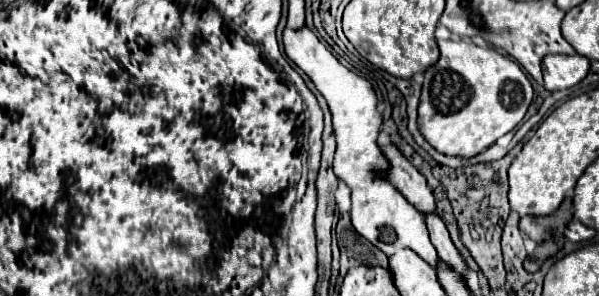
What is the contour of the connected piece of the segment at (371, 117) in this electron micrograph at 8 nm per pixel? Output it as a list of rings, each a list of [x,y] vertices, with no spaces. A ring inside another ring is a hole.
[[[307,27],[301,31],[285,29],[283,45],[287,57],[309,75],[309,79],[315,83],[317,91],[325,97],[331,109],[333,131],[337,137],[333,171],[351,189],[351,223],[355,231],[373,245],[377,245],[389,257],[397,249],[407,247],[415,251],[419,257],[423,257],[433,269],[437,269],[439,255],[429,239],[425,219],[421,217],[421,213],[417,213],[417,209],[413,209],[413,205],[409,205],[409,201],[405,201],[401,191],[385,177],[389,171],[389,159],[377,145],[381,115],[375,109],[377,97],[373,85],[367,79],[343,67]]]

